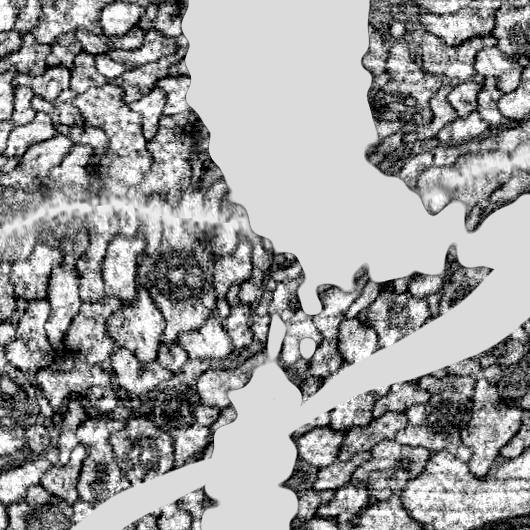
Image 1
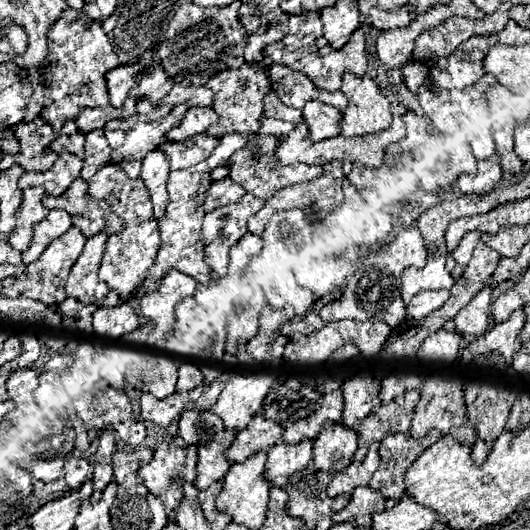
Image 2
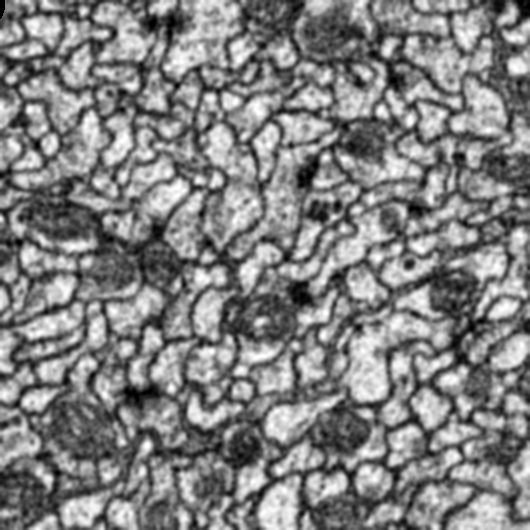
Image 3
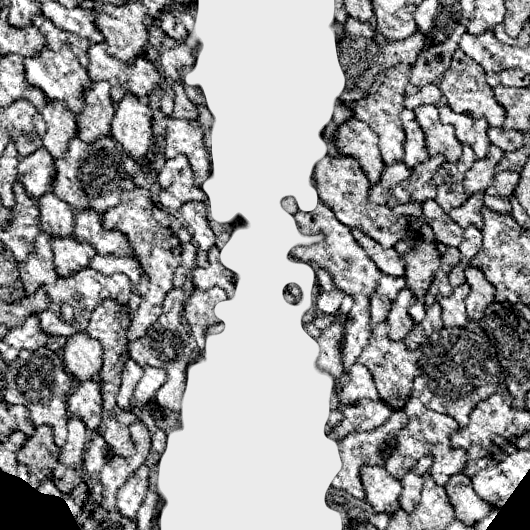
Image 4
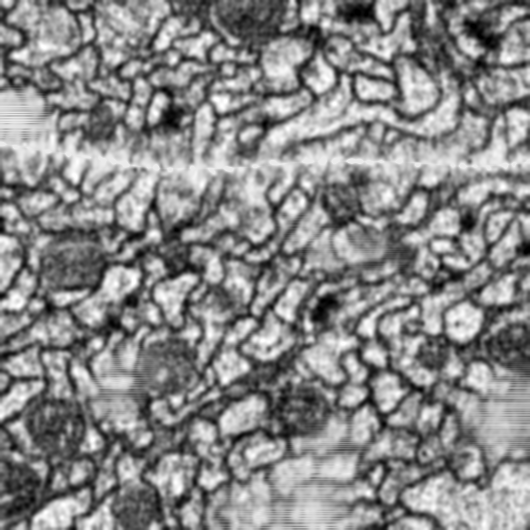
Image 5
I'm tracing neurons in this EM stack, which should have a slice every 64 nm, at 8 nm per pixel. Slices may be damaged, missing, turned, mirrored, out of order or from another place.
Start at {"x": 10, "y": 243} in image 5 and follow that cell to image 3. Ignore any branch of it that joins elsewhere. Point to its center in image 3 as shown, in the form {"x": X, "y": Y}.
{"x": 37, "y": 263}

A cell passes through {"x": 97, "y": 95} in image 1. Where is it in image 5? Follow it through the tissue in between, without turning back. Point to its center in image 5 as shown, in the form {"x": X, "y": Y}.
{"x": 179, "y": 199}

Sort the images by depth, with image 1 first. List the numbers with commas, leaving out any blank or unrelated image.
1, 3, 2, 4, 5

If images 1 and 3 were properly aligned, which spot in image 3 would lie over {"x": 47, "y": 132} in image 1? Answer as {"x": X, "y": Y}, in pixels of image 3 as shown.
{"x": 168, "y": 173}

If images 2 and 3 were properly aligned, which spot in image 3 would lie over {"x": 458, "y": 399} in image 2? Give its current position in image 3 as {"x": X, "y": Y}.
{"x": 499, "y": 465}

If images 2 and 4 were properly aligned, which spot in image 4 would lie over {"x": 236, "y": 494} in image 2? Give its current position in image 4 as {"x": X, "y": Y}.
{"x": 69, "y": 72}

